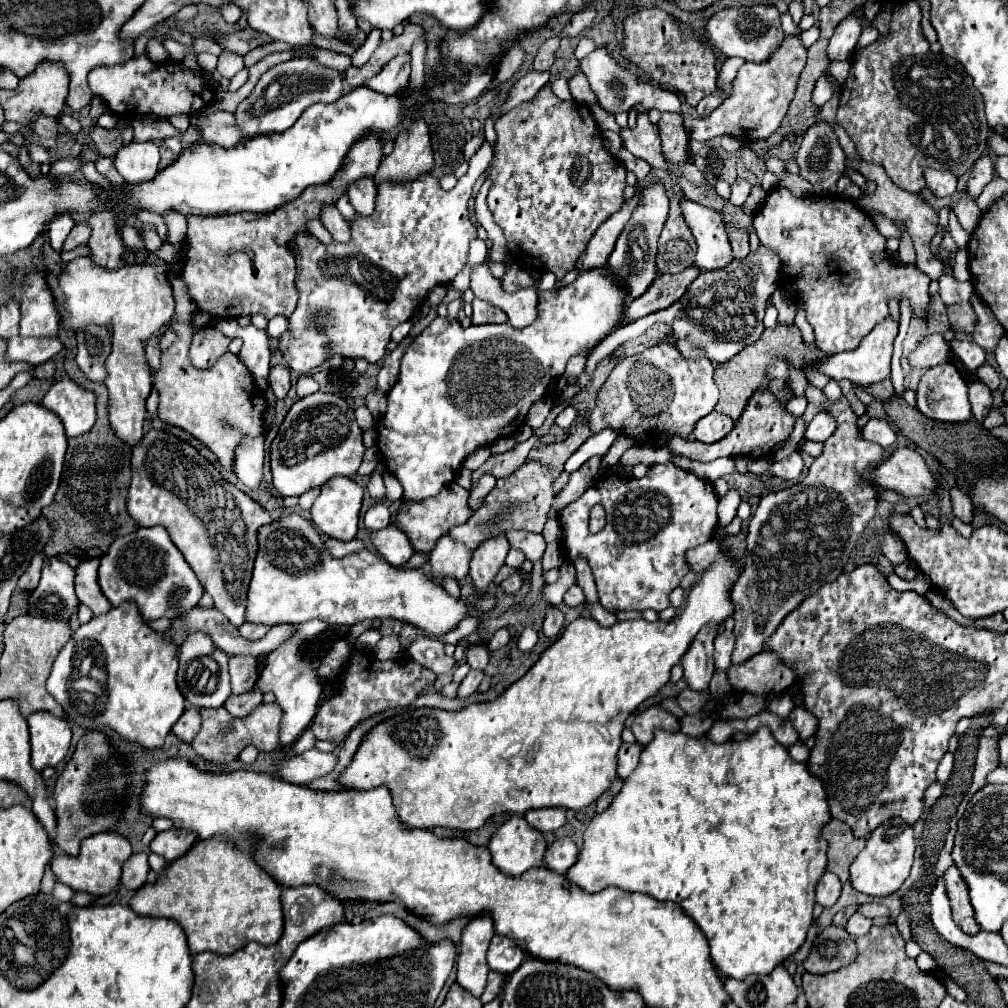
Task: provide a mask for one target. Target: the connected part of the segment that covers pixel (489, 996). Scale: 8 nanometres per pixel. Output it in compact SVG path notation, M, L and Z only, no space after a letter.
M490 971L487 979L487 986L485 986L485 992L481 994L481 1000L483 1004L491 1002L495 996L499 993L502 984L502 974L495 971Z

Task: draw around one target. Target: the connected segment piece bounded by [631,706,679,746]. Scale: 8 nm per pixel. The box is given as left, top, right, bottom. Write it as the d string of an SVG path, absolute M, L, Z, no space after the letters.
M651 706L643 714L639 714L633 720L633 726L631 726L631 730L635 734L635 740L641 746L647 746L653 740L653 734L655 734L657 728L667 730L667 732L677 732L679 730L679 720L673 714L669 714L667 710L663 710L661 706Z

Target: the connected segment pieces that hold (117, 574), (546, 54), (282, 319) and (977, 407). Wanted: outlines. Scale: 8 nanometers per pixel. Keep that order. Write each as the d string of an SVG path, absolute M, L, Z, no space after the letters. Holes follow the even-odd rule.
M163 526L139 528L137 532L115 540L99 564L99 586L113 606L135 602L143 620L175 618L197 606L203 586L185 562L183 554L173 546ZM111 576L117 586L111 586Z
M557 38L547 40L547 42L539 48L539 52L535 54L533 68L535 68L535 70L539 70L539 72L549 70L549 68L551 68L551 64L553 64L553 60L555 60L555 52L557 52L557 48L559 48L559 40L557 40Z
M275 316L269 320L269 326L267 326L267 334L271 338L279 338L283 332L289 330L289 318L287 316Z
M973 380L969 384L969 402L971 402L971 410L973 410L973 416L977 418L977 422L983 422L985 416L993 408L991 390L985 388L985 384L981 384L979 380Z

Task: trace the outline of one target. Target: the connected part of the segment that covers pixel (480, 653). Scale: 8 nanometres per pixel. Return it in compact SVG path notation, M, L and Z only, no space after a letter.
M461 640L457 646L461 646L465 650L465 656L467 656L467 664L471 668L477 668L477 670L483 670L489 662L489 652L487 648L481 648L481 646L473 646L473 644L467 644L465 640Z

